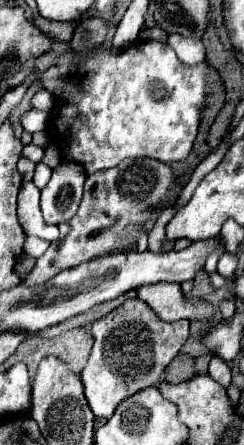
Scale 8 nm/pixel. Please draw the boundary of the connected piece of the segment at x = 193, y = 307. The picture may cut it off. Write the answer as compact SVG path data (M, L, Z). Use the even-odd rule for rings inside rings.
M158 282L146 284L136 288L136 296L144 300L162 320L176 322L176 320L212 320L212 306L192 298L180 298L180 284L174 282Z

